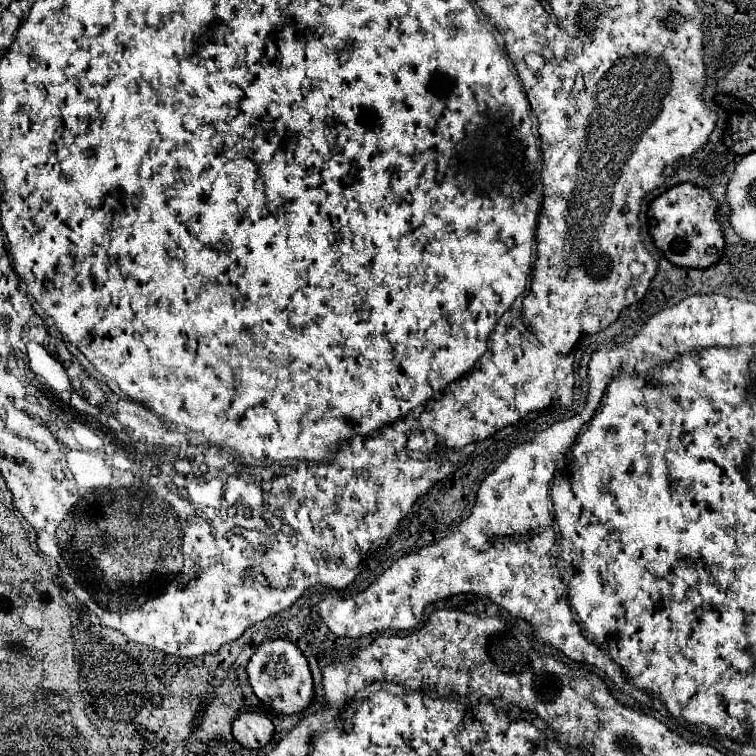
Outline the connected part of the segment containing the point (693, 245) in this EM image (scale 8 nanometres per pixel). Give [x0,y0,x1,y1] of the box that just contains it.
[649,183,723,269]

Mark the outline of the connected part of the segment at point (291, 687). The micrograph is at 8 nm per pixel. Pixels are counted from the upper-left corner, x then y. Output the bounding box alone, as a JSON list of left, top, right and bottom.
[247,639,315,715]

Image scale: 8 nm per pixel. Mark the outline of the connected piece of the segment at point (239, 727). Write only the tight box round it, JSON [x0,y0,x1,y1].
[233,713,275,749]

